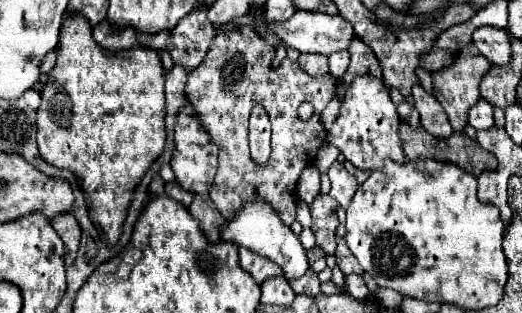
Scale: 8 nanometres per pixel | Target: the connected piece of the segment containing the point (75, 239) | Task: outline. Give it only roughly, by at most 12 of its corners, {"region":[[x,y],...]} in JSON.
{"region":[[72,212],[52,218],[56,234],[66,246],[66,266],[76,258],[80,226]]}

